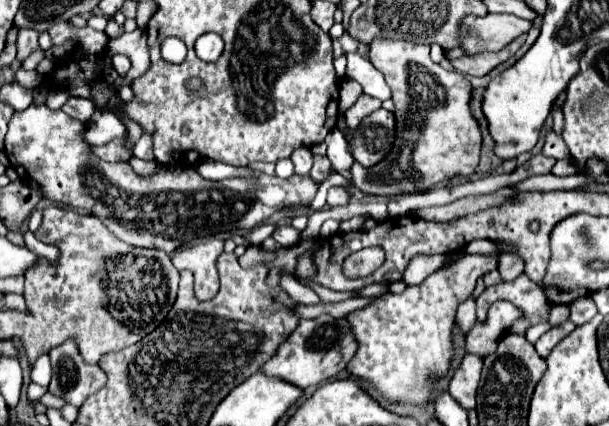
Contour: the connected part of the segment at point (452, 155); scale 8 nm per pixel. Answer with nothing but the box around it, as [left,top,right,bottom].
[351,38,481,196]

